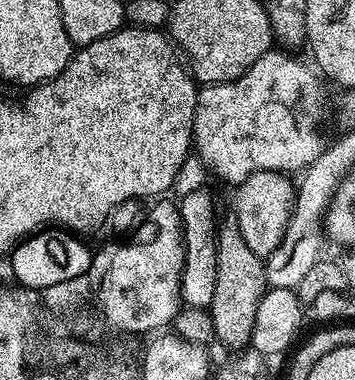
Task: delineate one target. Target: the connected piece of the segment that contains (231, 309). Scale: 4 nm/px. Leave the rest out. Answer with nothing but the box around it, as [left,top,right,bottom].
[210,212,267,350]

